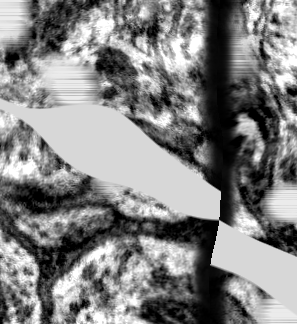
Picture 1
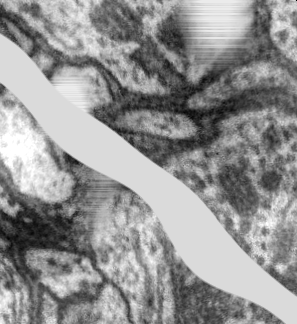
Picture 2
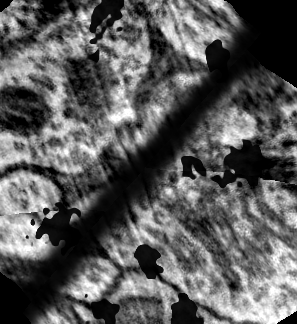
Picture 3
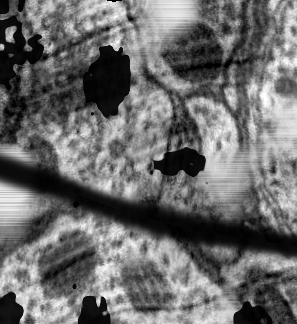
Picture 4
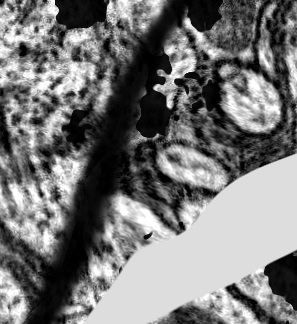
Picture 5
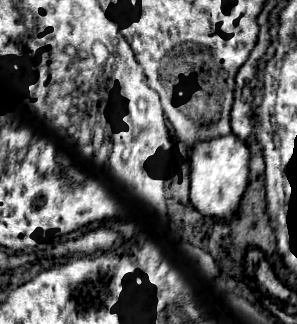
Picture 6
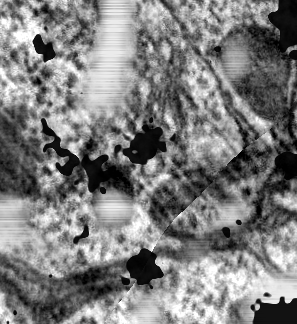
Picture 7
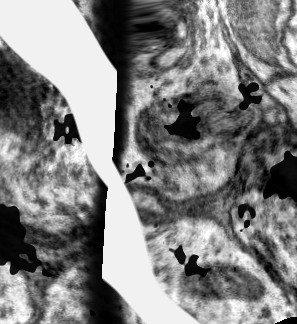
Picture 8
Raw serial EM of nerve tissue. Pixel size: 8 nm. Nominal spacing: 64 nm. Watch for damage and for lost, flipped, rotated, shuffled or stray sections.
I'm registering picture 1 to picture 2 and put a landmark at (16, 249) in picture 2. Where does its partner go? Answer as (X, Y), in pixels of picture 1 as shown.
(264, 98)

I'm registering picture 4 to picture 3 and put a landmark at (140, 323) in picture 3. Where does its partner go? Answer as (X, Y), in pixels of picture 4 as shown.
(190, 45)

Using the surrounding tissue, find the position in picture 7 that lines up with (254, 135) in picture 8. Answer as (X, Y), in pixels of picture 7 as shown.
(279, 182)

